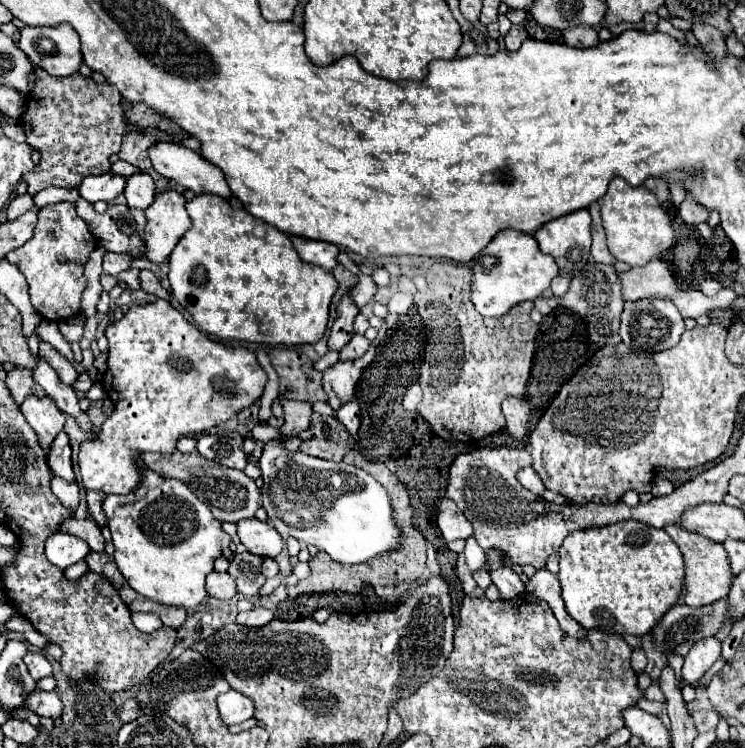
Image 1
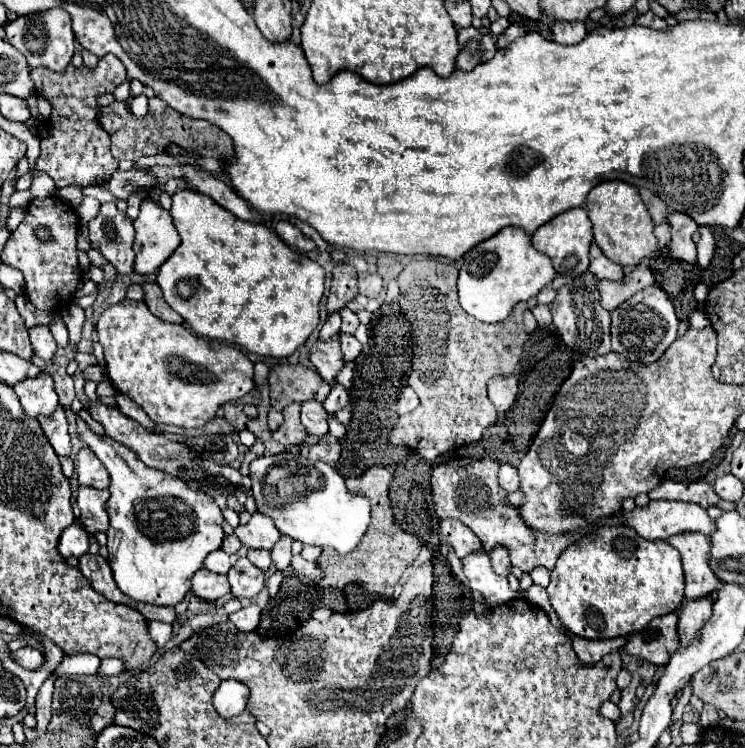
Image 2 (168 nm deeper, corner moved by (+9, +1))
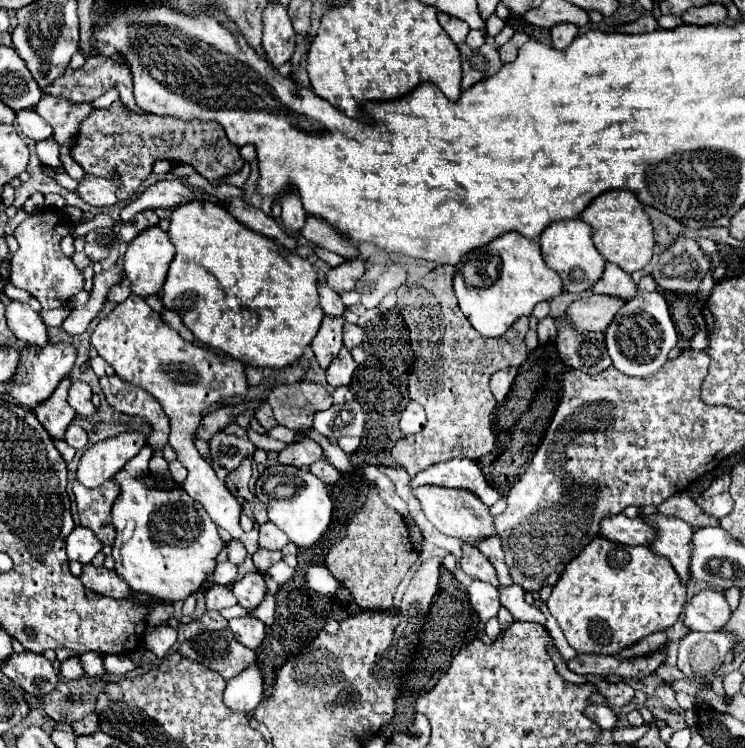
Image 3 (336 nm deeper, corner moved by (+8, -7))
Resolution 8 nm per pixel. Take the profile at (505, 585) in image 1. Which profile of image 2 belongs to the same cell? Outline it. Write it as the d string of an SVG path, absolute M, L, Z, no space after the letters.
M494 548L490 552L490 560L492 560L492 568L496 574L500 576L508 576L510 574L510 560L508 560L508 552L504 552L504 548Z

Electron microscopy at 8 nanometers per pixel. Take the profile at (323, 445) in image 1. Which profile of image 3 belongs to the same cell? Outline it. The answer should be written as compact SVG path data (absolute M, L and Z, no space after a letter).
M321 460L321 462L317 462L317 464L313 464L311 468L309 468L319 480L323 480L327 486L333 486L333 484L337 484L339 482L339 478L341 478L341 474L327 462L327 460Z

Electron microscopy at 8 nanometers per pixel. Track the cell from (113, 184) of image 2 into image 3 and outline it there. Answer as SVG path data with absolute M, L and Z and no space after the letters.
M161 180L161 182L151 184L143 194L135 196L131 200L131 204L123 208L121 220L129 222L137 212L141 212L145 208L153 208L153 210L157 210L157 208L177 208L177 206L191 202L191 200L193 200L193 192L183 182Z

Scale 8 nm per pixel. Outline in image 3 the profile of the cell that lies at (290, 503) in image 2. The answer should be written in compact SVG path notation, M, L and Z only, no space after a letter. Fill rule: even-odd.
M273 466L273 470L267 468L257 478L255 496L267 506L269 520L277 528L281 528L293 544L301 548L313 546L331 524L333 504L327 486L321 484L321 480L317 480L317 476L313 476L307 468L295 468L295 466L279 466L279 468ZM275 478L281 478L279 486L275 486Z

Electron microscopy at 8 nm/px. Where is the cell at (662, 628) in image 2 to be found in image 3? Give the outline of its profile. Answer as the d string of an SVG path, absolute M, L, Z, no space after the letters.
M665 652L661 656L649 658L621 658L621 656L591 656L577 654L567 660L567 668L575 674L597 674L597 676L621 676L621 678L643 678L657 670L665 662Z

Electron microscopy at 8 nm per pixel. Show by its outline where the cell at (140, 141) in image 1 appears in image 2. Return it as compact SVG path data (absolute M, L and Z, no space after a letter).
M116 100L110 106L102 108L100 124L112 138L112 156L116 160L136 160L140 156L154 156L154 154L164 152L166 144L170 144L170 142L174 142L182 148L188 148L192 152L198 152L200 156L228 156L228 154L232 154L232 140L226 132L212 126L210 122L180 116L180 112L168 108L168 104L164 104L164 108L162 106L150 108L144 118L136 118L126 102Z

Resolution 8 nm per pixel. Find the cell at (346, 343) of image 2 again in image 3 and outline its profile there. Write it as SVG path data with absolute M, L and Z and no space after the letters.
M341 348L341 352L337 354L337 358L325 370L327 372L327 384L333 386L333 388L347 386L351 382L351 378L353 378L355 368L357 368L357 364L351 358L351 352L347 348Z

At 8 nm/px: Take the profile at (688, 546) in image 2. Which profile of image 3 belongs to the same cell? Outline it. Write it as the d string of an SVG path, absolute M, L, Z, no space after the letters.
M659 512L651 516L645 516L645 514L639 514L639 516L655 530L653 542L647 544L651 552L657 556L669 558L679 578L687 582L689 580L689 570L687 570L689 568L689 540L693 536L693 528L679 518L665 516Z

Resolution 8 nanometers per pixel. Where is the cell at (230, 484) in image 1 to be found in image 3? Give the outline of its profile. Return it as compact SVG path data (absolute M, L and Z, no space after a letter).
M71 378L71 388L69 388L69 404L77 410L77 414L87 416L93 414L93 402L91 402L91 386L87 382L81 382L77 378Z

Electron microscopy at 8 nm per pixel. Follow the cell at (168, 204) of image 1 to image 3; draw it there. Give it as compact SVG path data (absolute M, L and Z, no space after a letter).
M159 226L141 232L141 236L129 242L123 264L133 294L145 298L161 292L173 256L175 248Z

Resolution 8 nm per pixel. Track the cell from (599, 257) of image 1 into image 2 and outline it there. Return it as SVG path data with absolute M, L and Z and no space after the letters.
M596 244L590 246L590 272L600 280L620 280L624 276L622 266L608 260Z

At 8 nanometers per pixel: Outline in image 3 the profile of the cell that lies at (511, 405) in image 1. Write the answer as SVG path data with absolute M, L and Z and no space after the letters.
M511 366L507 370L499 370L491 376L491 392L497 402L503 402L503 398L507 396L507 392L515 380L515 374L517 374L517 368Z

